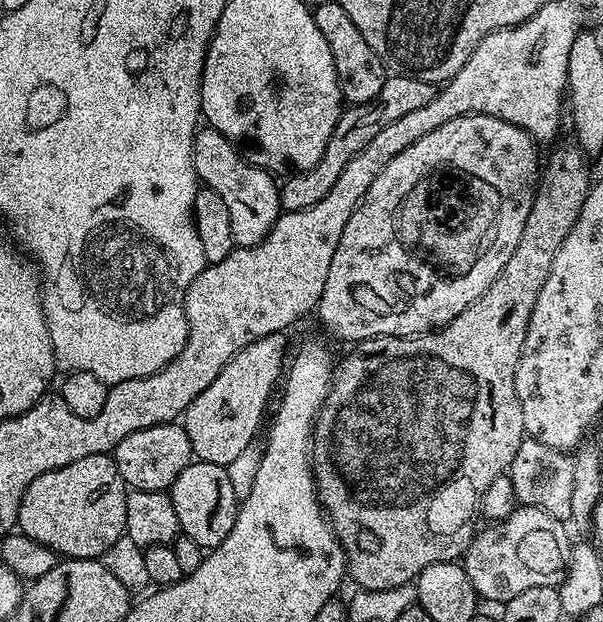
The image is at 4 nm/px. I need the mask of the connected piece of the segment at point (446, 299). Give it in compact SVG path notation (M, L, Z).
M472 114L450 118L390 158L350 214L342 242L334 250L318 305L325 330L351 342L372 336L418 336L444 328L470 302L482 298L510 262L524 233L542 175L542 156L540 160L536 148L537 141L517 124Z

